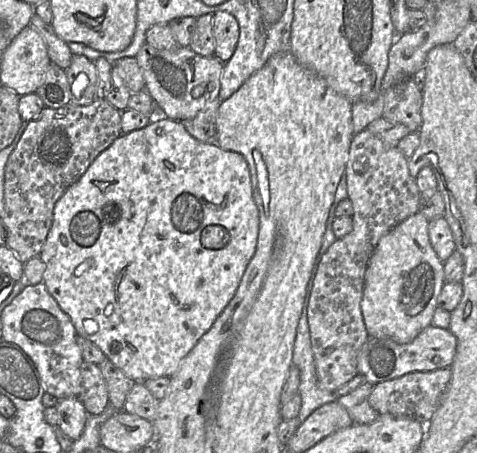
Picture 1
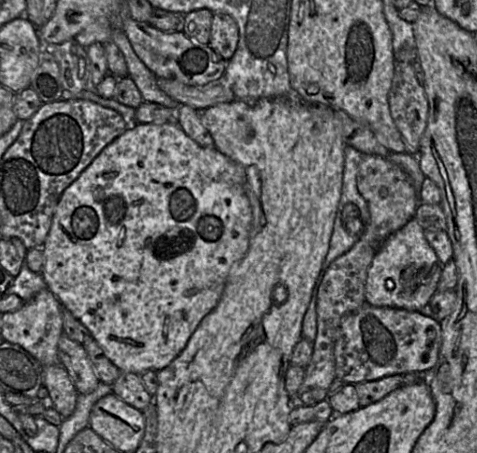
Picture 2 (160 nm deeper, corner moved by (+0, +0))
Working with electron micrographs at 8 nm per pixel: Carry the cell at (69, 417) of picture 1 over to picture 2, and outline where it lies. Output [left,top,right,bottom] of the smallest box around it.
[43,364,79,419]

